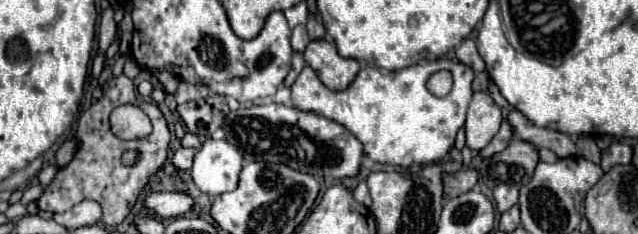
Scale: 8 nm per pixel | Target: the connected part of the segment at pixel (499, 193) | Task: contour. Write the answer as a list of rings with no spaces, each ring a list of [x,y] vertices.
[[[498,185],[498,187],[492,191],[492,195],[494,195],[496,207],[498,207],[500,213],[518,203],[518,189],[516,189],[514,185]]]

